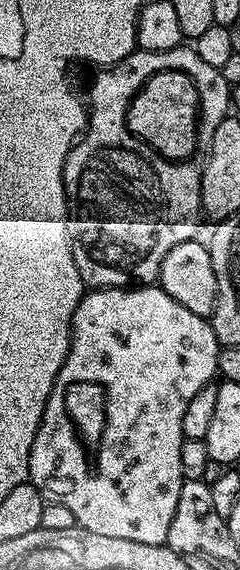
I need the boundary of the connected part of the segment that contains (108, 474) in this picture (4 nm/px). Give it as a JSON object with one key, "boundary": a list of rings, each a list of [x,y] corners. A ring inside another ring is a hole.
{"boundary":[[[159,286],[94,288],[85,291],[72,315],[68,356],[64,360],[62,370],[58,370],[40,425],[34,434],[34,442],[30,446],[28,480],[37,490],[43,492],[51,503],[67,506],[73,512],[79,527],[94,534],[103,534],[106,538],[126,538],[129,542],[146,542],[146,546],[167,545],[170,522],[174,518],[174,510],[178,506],[178,494],[185,482],[182,474],[182,446],[185,441],[182,434],[182,414],[186,414],[190,398],[194,398],[194,394],[198,394],[202,386],[211,384],[217,379],[221,347],[211,323],[205,317],[186,310],[185,306],[179,305]]]}

